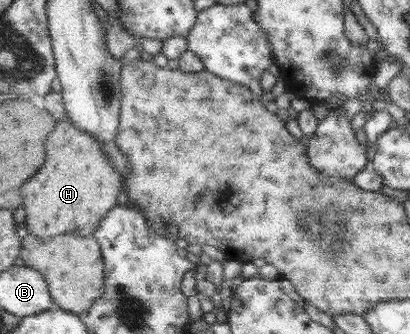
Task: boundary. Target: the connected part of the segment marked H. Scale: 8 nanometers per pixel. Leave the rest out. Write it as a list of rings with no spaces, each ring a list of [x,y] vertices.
[[[67,115],[58,121],[54,134],[50,134],[46,150],[46,166],[42,166],[42,170],[30,178],[22,190],[27,231],[40,239],[67,233],[82,236],[94,234],[102,219],[119,204],[118,196],[123,188],[121,174],[105,155],[103,144],[89,132],[74,126]]]

